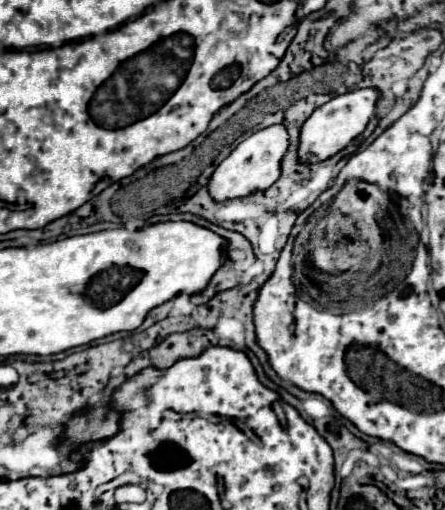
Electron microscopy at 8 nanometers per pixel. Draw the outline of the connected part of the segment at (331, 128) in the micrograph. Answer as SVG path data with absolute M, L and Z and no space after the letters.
M358 89L346 95L338 95L318 107L302 125L300 131L300 143L298 143L298 159L306 165L310 163L320 163L342 151L354 137L358 137L364 129L366 123L374 117L374 105L378 99L376 89Z

